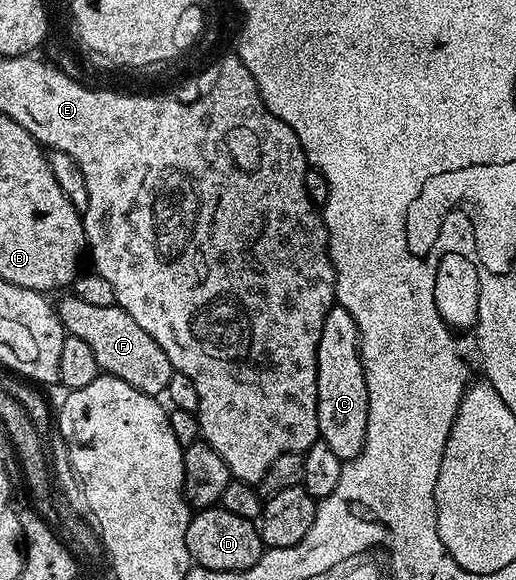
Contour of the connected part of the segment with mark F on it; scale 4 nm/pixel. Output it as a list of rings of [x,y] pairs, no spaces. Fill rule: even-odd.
[[[65,294],[60,296],[61,300],[56,300],[55,314],[68,334],[80,337],[91,345],[91,353],[95,353],[97,366],[104,374],[127,381],[127,385],[139,389],[139,393],[161,397],[168,392],[174,373],[171,361],[167,361],[167,353],[159,349],[151,333],[146,333],[136,323],[135,317],[131,317],[131,313],[116,305],[90,305],[78,295]]]

